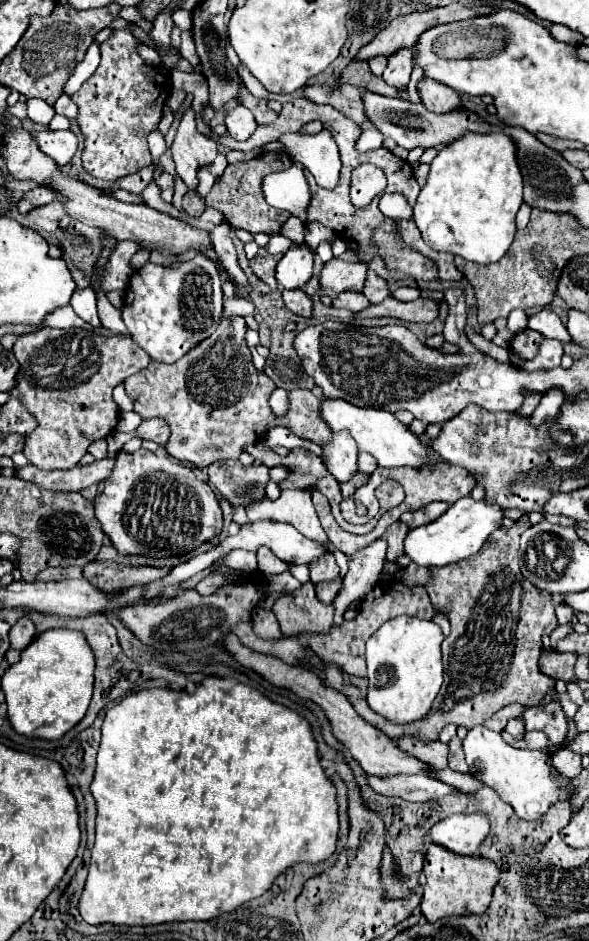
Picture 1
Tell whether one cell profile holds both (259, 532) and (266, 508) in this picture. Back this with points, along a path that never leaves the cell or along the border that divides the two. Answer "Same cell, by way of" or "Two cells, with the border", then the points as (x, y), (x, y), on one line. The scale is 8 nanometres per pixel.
Two cells, with the border (251, 522), (268, 520), (268, 522), (288, 523), (309, 539), (318, 540), (322, 544), (329, 545)

